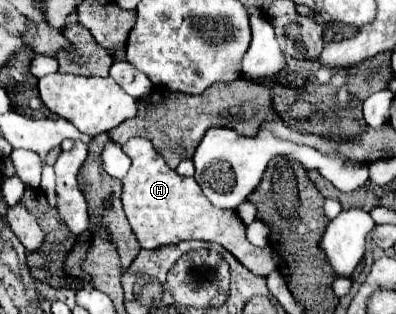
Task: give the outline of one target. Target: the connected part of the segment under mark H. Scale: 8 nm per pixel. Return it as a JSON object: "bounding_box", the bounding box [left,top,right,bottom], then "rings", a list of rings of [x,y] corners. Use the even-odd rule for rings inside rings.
{"bounding_box":[122,137,280,277],"rings":[[[142,137],[130,139],[122,147],[128,157],[132,159],[130,171],[124,177],[124,189],[122,189],[122,203],[124,213],[130,221],[130,227],[144,249],[156,249],[160,245],[172,245],[180,241],[200,239],[218,243],[224,249],[228,249],[242,265],[246,265],[254,275],[268,277],[278,265],[280,265],[280,253],[266,247],[254,247],[244,233],[244,223],[236,215],[236,211],[218,209],[214,207],[206,195],[202,193],[200,185],[194,177],[180,177],[174,169],[170,169],[164,159],[156,153],[152,143]]]}

